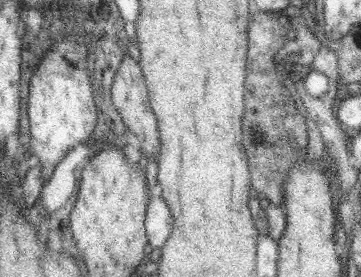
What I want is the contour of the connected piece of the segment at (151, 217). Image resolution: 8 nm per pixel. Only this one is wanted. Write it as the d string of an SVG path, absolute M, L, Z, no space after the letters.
M161 196L150 199L145 217L145 230L149 248L160 248L172 230L173 218L170 209Z

